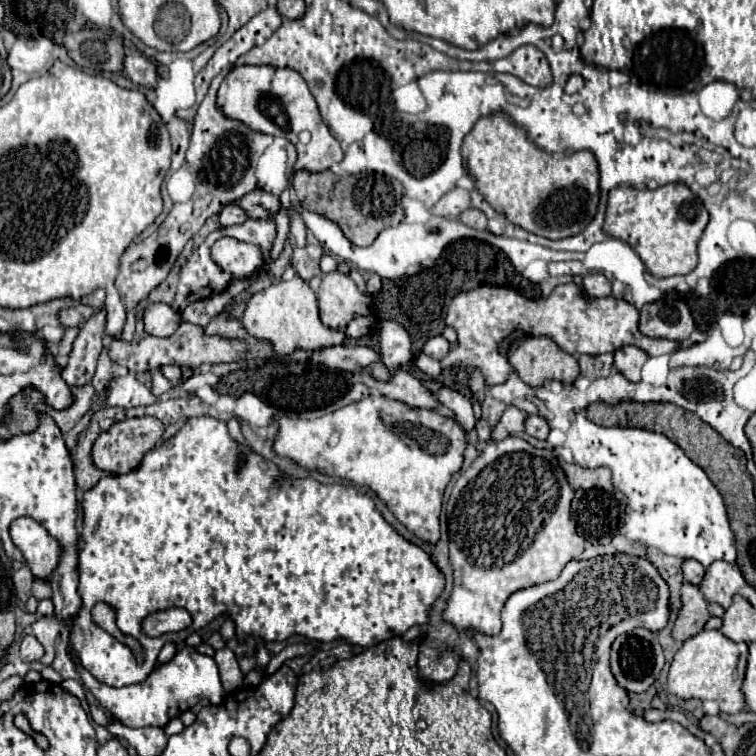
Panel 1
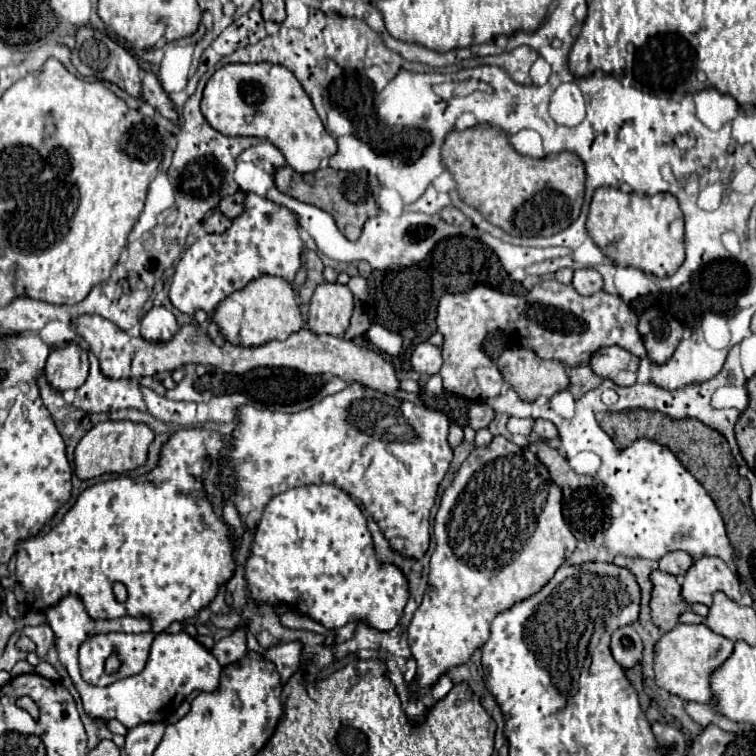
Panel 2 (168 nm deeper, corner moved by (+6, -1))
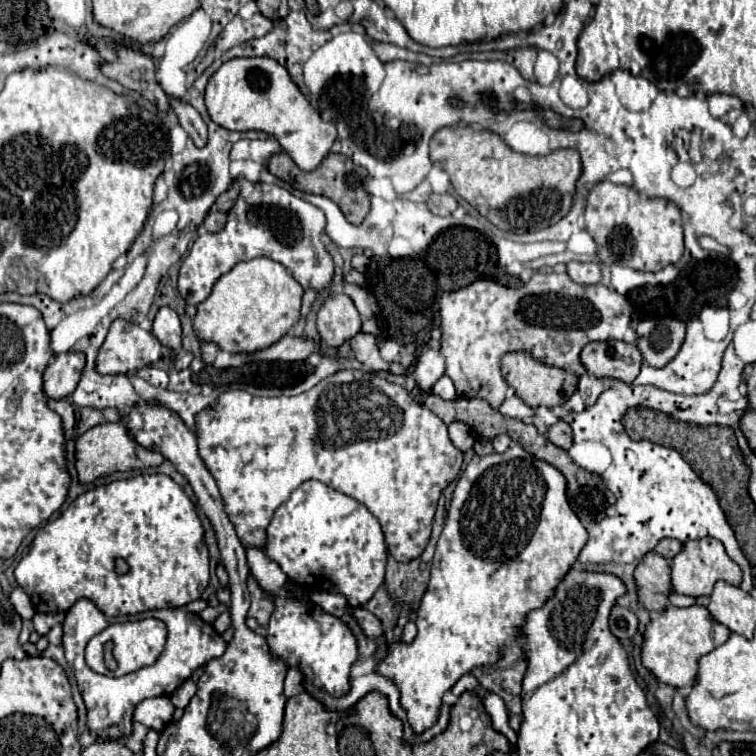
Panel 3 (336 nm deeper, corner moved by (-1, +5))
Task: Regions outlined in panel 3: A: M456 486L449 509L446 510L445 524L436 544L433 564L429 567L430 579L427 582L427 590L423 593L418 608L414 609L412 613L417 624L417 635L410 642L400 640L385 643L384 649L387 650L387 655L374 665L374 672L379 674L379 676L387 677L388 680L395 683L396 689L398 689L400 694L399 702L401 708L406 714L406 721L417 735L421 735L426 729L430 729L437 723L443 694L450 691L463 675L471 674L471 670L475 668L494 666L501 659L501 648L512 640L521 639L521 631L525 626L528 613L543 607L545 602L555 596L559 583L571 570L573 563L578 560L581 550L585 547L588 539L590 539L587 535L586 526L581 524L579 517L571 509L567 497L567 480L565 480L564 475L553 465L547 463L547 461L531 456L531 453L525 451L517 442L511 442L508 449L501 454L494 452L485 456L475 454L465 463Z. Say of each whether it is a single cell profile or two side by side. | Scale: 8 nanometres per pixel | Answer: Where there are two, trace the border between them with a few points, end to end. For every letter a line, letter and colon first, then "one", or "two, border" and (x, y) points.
A: one

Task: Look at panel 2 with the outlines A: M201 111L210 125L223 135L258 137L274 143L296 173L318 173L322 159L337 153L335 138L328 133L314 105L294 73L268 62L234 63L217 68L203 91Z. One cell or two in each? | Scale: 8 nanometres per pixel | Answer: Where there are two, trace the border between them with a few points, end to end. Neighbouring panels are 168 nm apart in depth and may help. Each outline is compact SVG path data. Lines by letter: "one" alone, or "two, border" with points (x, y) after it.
A: one

